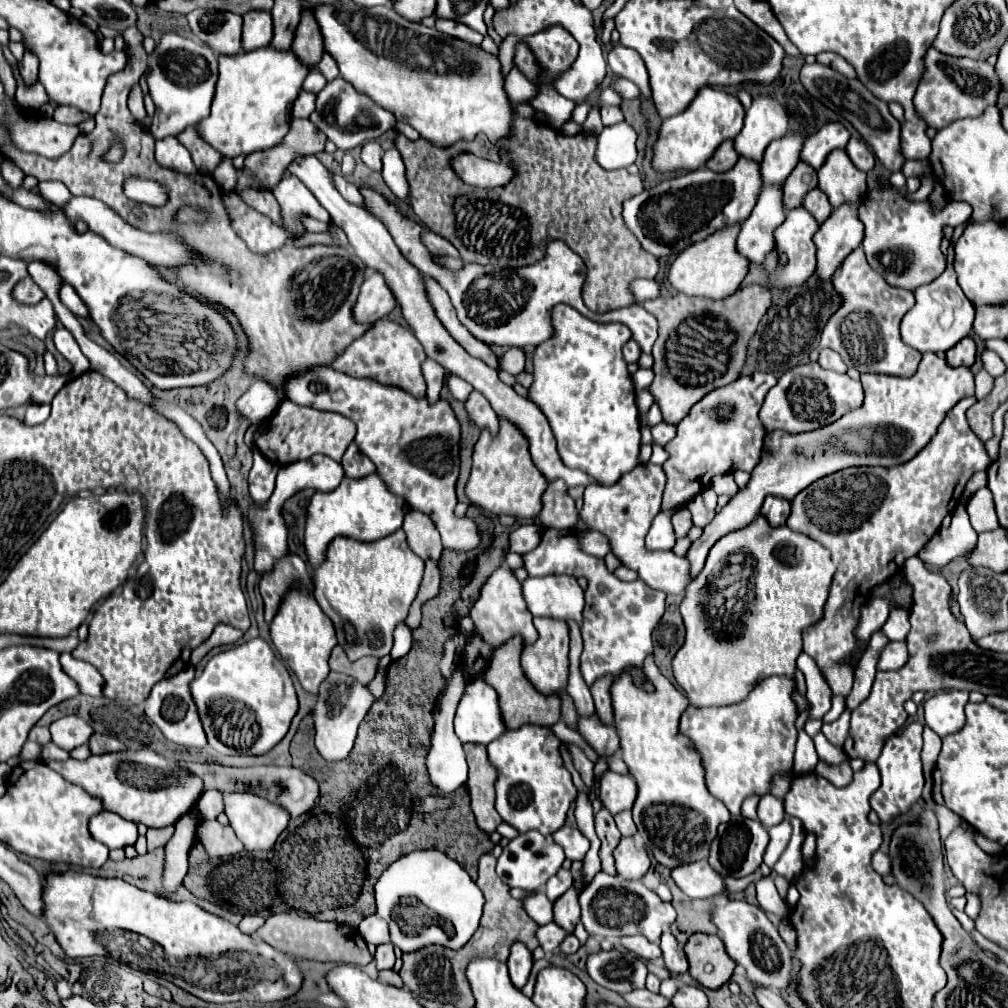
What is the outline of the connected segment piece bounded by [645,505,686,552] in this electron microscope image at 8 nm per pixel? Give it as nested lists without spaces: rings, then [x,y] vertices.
[[[682,505],[657,514],[657,518],[653,520],[653,526],[651,526],[649,534],[647,534],[647,540],[645,540],[645,548],[649,552],[655,552],[655,550],[673,550],[677,538],[675,538],[675,532],[671,528],[671,516],[676,509],[680,510],[685,507],[686,505]]]

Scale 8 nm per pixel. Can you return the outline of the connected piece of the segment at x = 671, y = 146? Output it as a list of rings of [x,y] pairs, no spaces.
[[[711,86],[701,88],[695,100],[687,106],[687,110],[667,118],[661,124],[661,136],[655,144],[653,166],[659,172],[679,170],[679,168],[695,170],[695,168],[705,166],[705,162],[713,156],[713,152],[723,140],[735,138],[741,132],[743,116],[745,116],[745,110],[733,94],[727,94]]]

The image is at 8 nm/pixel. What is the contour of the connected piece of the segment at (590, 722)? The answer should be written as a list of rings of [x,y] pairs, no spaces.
[[[597,714],[591,716],[579,716],[579,734],[585,738],[585,742],[599,754],[599,756],[613,756],[619,750],[619,734],[615,732],[615,724],[603,724]]]

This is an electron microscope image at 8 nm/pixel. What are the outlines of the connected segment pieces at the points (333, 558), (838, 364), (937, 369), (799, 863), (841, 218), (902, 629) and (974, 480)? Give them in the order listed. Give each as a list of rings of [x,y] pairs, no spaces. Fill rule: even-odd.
[[[403,528],[383,540],[375,540],[375,544],[337,536],[327,546],[323,564],[313,570],[315,600],[331,618],[337,640],[351,662],[369,654],[385,656],[391,652],[393,630],[407,618],[411,602],[419,592],[423,572],[425,562],[411,552]]]
[[[823,348],[823,350],[819,352],[819,364],[821,364],[825,370],[835,370],[835,372],[839,372],[839,374],[845,374],[845,372],[847,372],[847,366],[845,366],[845,362],[841,360],[841,356],[839,356],[837,352],[829,350],[829,348]]]
[[[923,354],[917,372],[911,378],[899,378],[899,376],[885,376],[885,374],[861,374],[861,384],[865,388],[865,402],[861,408],[851,410],[837,422],[819,428],[815,432],[805,434],[787,434],[787,432],[771,432],[765,438],[765,450],[759,466],[751,474],[749,486],[733,496],[733,500],[715,516],[711,524],[705,526],[703,536],[691,544],[687,552],[687,560],[691,562],[691,574],[697,576],[705,564],[707,552],[711,546],[723,538],[725,534],[745,528],[751,524],[763,506],[763,500],[767,496],[781,496],[791,500],[797,496],[803,488],[813,484],[815,480],[839,472],[843,468],[851,466],[897,466],[903,462],[909,462],[919,450],[923,450],[929,440],[935,436],[939,424],[943,422],[945,414],[967,396],[975,396],[975,384],[973,384],[973,372],[967,366],[949,366],[945,358],[937,354]],[[875,430],[883,430],[881,442],[873,442]],[[859,436],[857,448],[861,448],[861,442],[867,442],[865,446],[877,448],[877,450],[855,450],[855,442]]]
[[[791,818],[791,824],[793,824],[793,836],[791,836],[791,842],[787,846],[787,850],[783,852],[783,856],[779,858],[779,862],[773,866],[773,870],[787,878],[789,882],[793,882],[797,876],[801,876],[801,872],[805,870],[805,864],[803,864],[803,854],[801,854],[801,846],[803,846],[803,840],[807,836],[803,824],[799,818]]]
[[[841,204],[839,208],[835,208],[831,212],[831,216],[815,232],[813,240],[817,244],[817,272],[819,272],[821,280],[829,280],[835,274],[835,270],[841,266],[841,262],[861,244],[863,222],[859,220],[857,208],[859,208],[857,204]]]
[[[891,608],[887,622],[883,624],[881,632],[889,638],[889,640],[905,640],[909,634],[909,616],[905,610],[901,608]]]
[[[975,472],[975,474],[971,476],[971,480],[967,482],[967,488],[965,488],[965,492],[963,492],[961,502],[967,502],[967,498],[969,498],[973,492],[977,492],[981,486],[987,486],[987,472]]]

